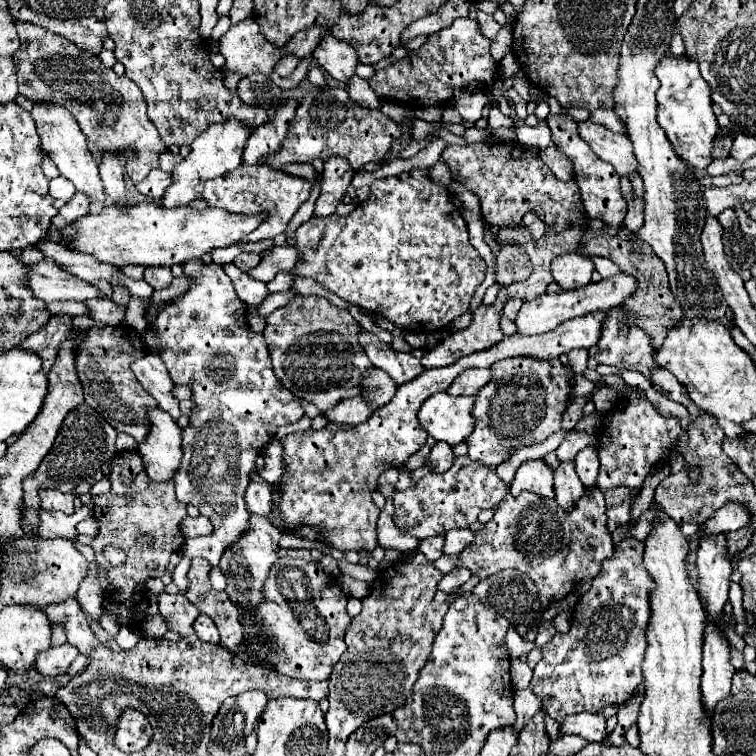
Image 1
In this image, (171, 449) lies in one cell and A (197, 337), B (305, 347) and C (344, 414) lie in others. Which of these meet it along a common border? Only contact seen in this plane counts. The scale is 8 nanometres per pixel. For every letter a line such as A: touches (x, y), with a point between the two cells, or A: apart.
A: touches (182, 454)
B: apart
C: apart

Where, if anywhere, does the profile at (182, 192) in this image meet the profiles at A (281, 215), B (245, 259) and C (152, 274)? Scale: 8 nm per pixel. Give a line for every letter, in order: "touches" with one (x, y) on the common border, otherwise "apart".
A: touches (217, 177)
B: apart
C: apart

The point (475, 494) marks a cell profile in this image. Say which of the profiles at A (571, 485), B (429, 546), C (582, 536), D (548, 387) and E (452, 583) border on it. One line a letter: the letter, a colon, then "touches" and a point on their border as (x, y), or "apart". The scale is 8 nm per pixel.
A: apart
B: touches (432, 536)
C: touches (501, 500)
D: touches (479, 461)
E: apart

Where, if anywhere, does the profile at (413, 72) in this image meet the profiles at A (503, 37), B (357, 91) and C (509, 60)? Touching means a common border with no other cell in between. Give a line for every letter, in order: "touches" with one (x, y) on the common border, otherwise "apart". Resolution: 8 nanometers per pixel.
A: touches (491, 54)
B: touches (373, 89)
C: touches (500, 70)

